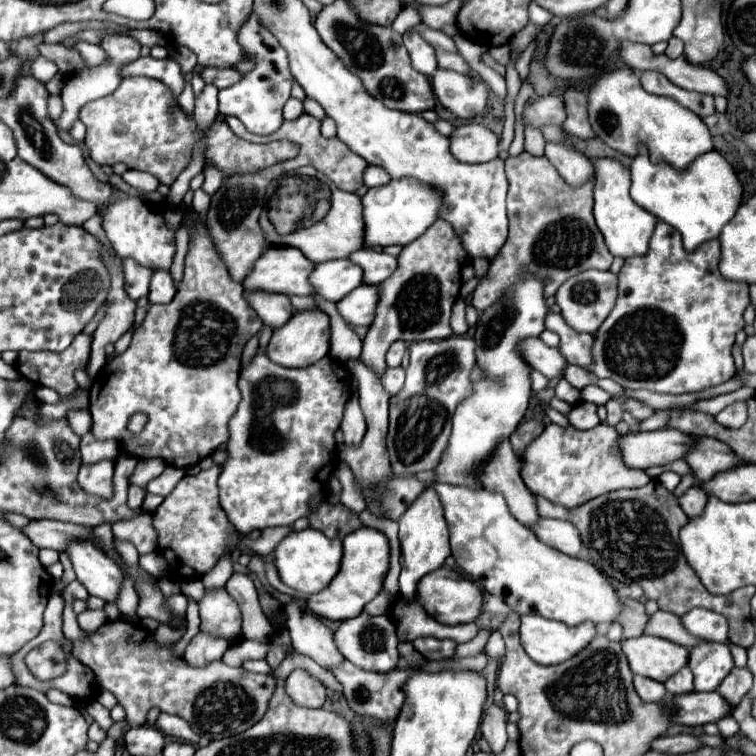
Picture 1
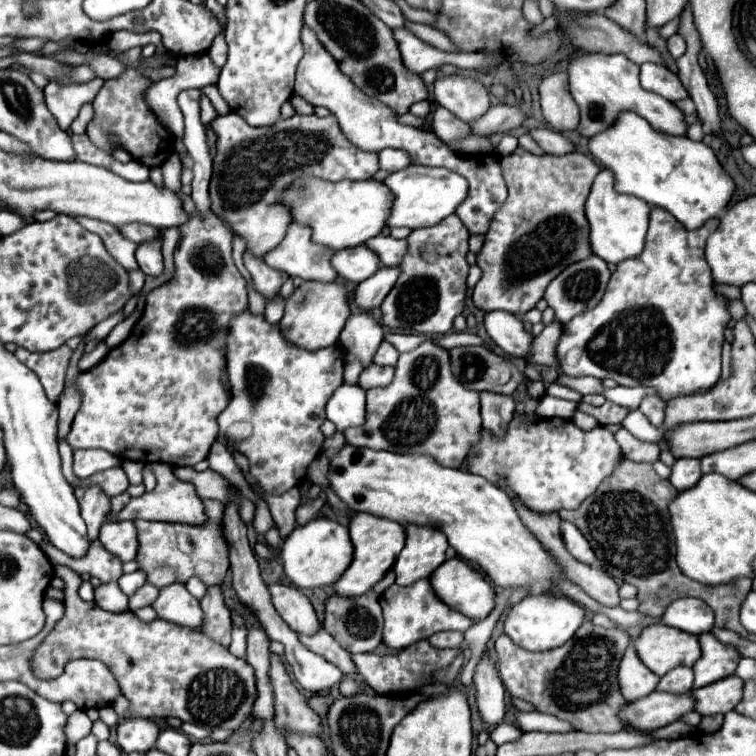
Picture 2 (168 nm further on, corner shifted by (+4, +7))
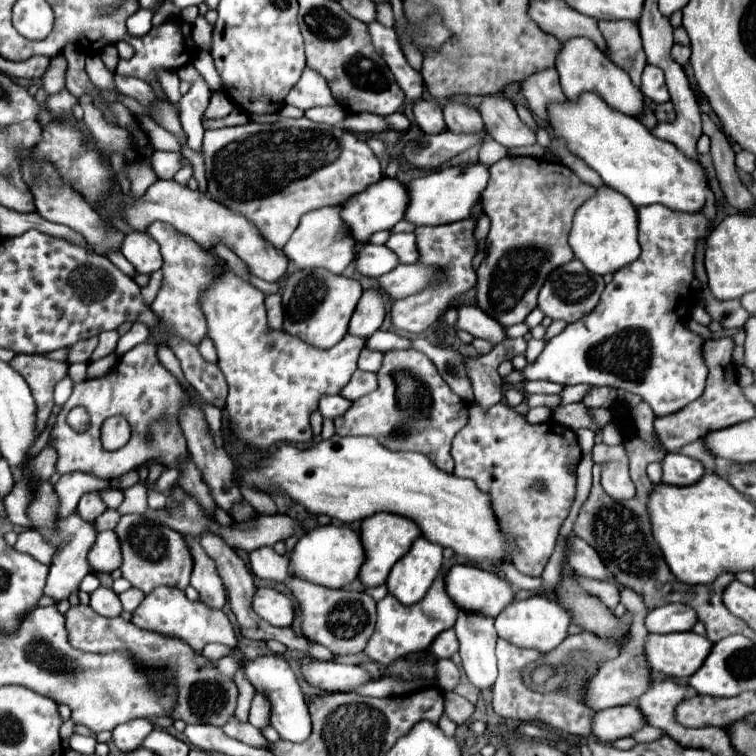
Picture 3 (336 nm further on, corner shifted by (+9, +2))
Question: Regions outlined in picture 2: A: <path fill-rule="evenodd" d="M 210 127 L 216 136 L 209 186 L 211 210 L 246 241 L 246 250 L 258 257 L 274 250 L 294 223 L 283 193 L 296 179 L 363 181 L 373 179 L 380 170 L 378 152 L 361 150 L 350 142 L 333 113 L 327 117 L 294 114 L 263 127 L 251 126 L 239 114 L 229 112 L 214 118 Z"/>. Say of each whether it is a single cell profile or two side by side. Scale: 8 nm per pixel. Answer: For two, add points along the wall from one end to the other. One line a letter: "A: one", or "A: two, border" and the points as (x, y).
A: one

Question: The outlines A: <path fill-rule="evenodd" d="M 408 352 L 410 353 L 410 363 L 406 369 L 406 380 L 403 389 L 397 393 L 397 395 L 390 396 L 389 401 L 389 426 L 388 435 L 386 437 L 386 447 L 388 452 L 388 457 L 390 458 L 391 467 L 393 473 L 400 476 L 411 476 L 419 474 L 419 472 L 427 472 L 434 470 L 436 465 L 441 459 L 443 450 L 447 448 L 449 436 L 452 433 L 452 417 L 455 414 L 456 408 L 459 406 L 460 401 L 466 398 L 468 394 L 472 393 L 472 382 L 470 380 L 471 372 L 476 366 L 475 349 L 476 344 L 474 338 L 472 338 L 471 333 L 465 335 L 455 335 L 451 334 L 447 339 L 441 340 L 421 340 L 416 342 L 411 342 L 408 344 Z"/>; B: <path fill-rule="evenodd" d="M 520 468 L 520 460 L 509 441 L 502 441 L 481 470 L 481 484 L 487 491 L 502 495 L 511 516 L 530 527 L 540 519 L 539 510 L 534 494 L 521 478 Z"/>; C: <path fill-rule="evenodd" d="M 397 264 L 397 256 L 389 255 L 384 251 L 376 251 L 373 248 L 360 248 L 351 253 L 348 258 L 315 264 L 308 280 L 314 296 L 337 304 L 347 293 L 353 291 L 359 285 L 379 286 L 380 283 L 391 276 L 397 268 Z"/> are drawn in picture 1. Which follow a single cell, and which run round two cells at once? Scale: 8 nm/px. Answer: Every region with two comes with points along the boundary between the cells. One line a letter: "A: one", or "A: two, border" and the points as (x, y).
A: one
B: one
C: two, border (347, 259), (361, 269), (362, 284)

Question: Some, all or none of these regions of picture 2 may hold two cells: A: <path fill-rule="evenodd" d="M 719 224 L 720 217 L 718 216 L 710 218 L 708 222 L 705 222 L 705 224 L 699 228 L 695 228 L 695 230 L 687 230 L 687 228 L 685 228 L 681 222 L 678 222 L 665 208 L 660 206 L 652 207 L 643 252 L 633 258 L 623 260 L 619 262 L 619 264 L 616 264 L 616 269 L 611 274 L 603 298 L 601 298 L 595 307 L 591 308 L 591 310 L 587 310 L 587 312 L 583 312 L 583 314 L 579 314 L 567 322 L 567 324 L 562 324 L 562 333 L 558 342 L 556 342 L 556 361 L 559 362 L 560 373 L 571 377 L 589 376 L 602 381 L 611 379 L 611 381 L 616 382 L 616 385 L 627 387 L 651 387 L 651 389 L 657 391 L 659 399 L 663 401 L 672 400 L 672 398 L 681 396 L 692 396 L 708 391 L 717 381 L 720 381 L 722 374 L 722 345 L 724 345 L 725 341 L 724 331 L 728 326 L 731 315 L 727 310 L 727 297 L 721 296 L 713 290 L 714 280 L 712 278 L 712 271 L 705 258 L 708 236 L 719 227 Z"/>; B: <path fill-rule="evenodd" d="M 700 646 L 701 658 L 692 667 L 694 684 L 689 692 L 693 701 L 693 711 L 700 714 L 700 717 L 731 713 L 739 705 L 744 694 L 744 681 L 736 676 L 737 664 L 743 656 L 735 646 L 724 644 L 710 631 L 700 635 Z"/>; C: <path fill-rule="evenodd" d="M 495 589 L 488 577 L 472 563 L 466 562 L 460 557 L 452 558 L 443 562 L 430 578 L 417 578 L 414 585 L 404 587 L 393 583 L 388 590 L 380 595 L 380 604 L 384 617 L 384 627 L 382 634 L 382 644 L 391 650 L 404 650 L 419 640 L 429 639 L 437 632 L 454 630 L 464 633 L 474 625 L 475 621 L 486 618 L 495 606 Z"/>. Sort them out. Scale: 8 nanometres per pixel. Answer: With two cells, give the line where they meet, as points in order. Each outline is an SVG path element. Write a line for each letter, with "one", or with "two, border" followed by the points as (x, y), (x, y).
A: one
B: two, border (735, 675), (723, 677), (693, 689)
C: two, border (429, 578), (432, 590), (443, 601), (474, 621)

